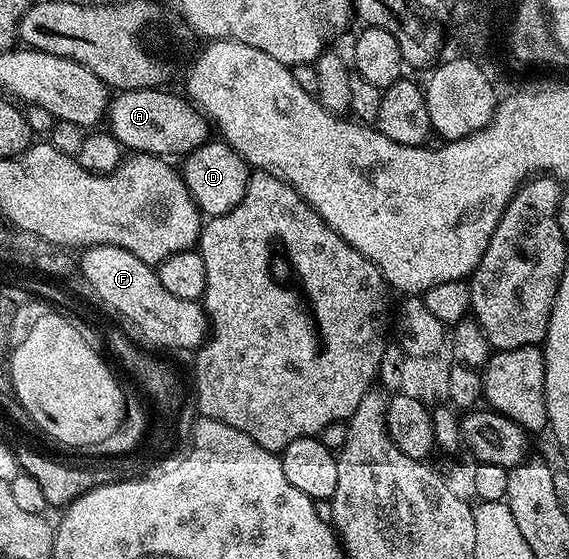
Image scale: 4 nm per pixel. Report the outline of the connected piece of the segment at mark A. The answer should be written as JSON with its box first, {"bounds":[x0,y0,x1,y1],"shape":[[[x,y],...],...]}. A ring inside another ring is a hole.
{"bounds":[106,89,210,159],"shape":[[[125,89],[108,102],[106,129],[125,150],[155,153],[165,159],[179,158],[196,150],[210,137],[210,122],[191,101],[155,89]],[[209,129],[209,133],[208,133]]]}

